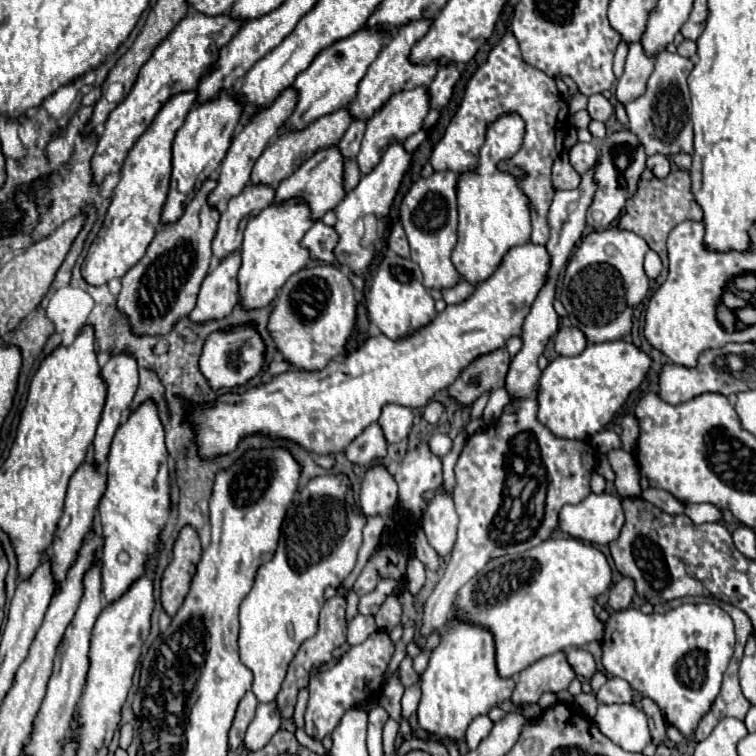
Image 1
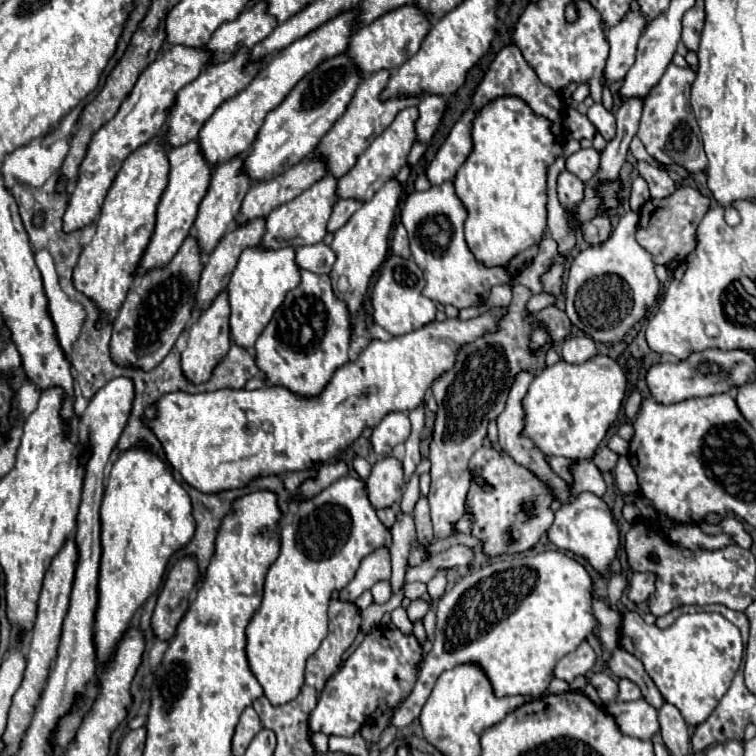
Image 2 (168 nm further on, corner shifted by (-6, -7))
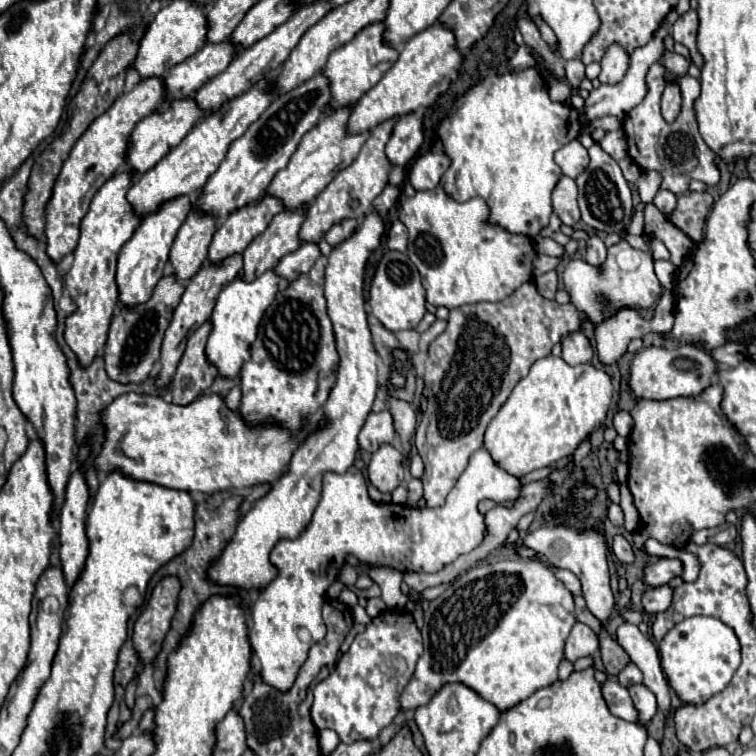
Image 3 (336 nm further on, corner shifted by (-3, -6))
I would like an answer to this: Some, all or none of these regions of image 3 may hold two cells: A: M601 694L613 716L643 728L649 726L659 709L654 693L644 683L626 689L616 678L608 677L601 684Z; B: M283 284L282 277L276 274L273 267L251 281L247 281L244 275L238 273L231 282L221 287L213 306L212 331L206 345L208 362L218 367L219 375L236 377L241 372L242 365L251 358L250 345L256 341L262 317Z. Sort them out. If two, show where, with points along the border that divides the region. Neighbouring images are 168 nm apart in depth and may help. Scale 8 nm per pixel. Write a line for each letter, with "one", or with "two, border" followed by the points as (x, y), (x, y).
A: two, border (628, 689), (627, 692), (635, 709), (637, 722)
B: one

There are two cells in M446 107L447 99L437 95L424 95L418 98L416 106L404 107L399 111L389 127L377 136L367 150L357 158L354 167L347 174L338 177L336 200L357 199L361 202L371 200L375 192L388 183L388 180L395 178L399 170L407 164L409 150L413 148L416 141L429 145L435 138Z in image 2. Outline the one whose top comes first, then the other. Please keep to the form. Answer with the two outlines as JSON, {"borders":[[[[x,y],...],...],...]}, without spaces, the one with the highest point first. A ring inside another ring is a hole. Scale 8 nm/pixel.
{"borders":[[[[424,95],[416,103],[419,117],[415,121],[415,142],[430,144],[446,111],[447,99]]],[[[416,106],[404,107],[397,113],[389,127],[377,136],[369,144],[367,150],[357,158],[354,167],[347,174],[338,177],[337,189],[335,190],[336,200],[357,199],[361,202],[371,200],[380,187],[397,176],[399,170],[407,164],[409,150],[415,144],[415,121],[418,117],[419,111]]]]}

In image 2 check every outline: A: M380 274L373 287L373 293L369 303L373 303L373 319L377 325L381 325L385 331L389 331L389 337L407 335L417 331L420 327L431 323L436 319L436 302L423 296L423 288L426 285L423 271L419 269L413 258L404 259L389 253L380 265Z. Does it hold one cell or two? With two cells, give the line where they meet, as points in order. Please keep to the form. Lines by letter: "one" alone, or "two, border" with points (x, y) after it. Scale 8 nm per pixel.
A: one

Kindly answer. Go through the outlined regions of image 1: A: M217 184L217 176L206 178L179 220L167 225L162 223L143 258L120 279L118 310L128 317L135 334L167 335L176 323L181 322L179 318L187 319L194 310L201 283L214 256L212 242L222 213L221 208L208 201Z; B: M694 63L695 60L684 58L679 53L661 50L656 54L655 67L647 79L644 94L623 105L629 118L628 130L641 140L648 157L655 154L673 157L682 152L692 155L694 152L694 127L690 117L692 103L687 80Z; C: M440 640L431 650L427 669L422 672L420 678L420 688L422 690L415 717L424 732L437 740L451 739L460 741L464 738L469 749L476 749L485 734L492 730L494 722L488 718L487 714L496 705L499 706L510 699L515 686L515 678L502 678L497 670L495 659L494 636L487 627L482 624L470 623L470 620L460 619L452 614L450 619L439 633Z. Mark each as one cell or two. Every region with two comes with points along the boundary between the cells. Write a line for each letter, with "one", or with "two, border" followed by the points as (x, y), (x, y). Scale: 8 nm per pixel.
A: one
B: one
C: two, border (486, 715), (477, 715), (466, 727), (464, 737)

